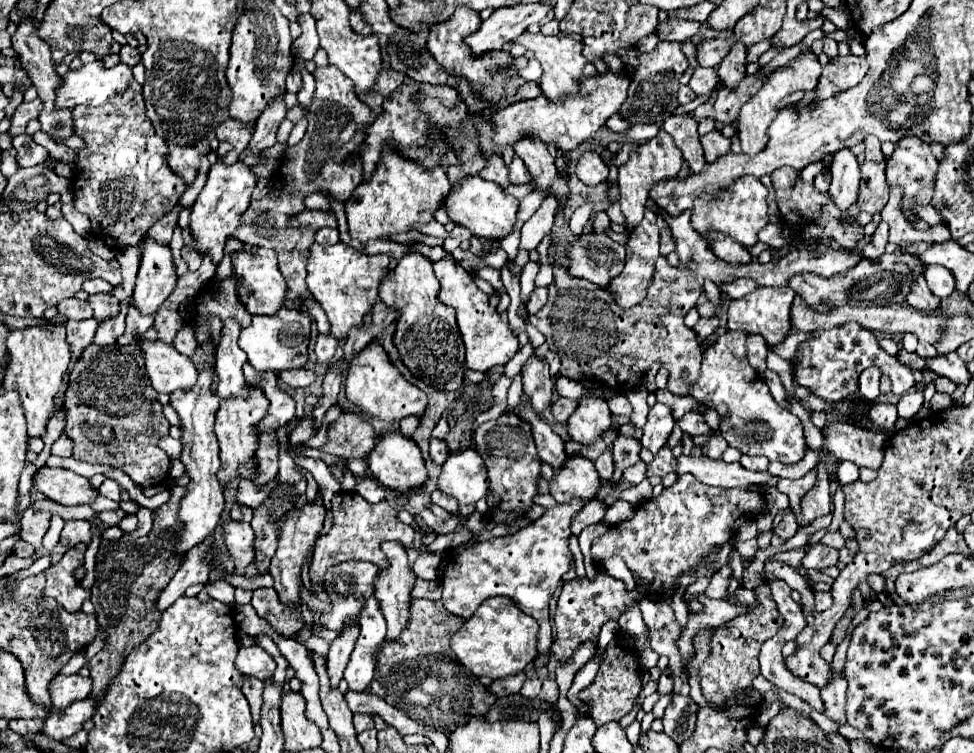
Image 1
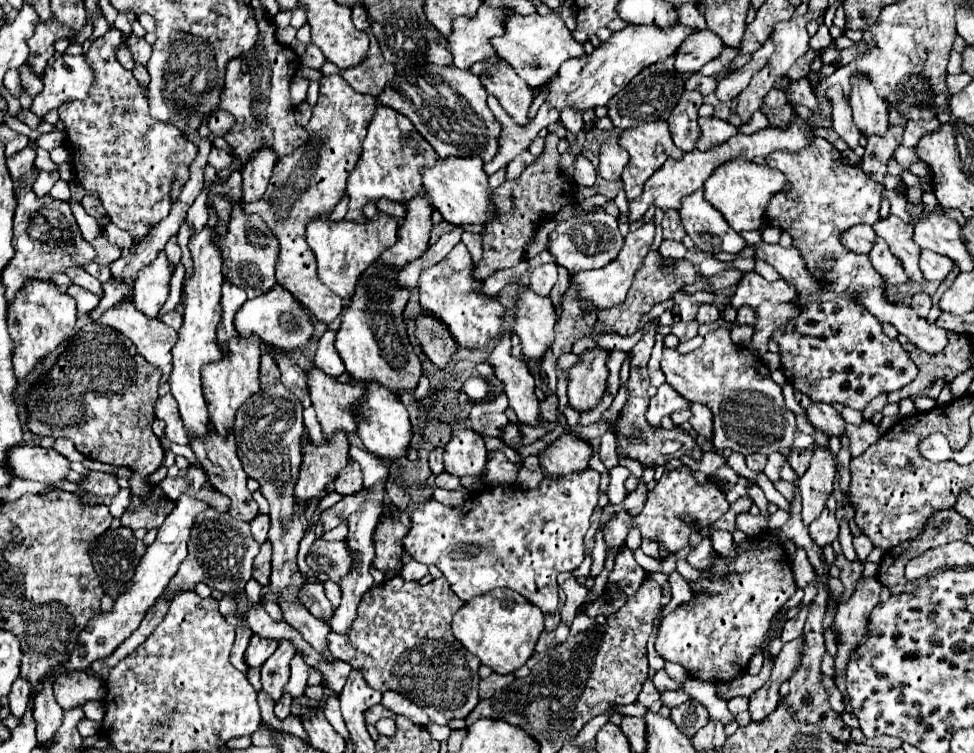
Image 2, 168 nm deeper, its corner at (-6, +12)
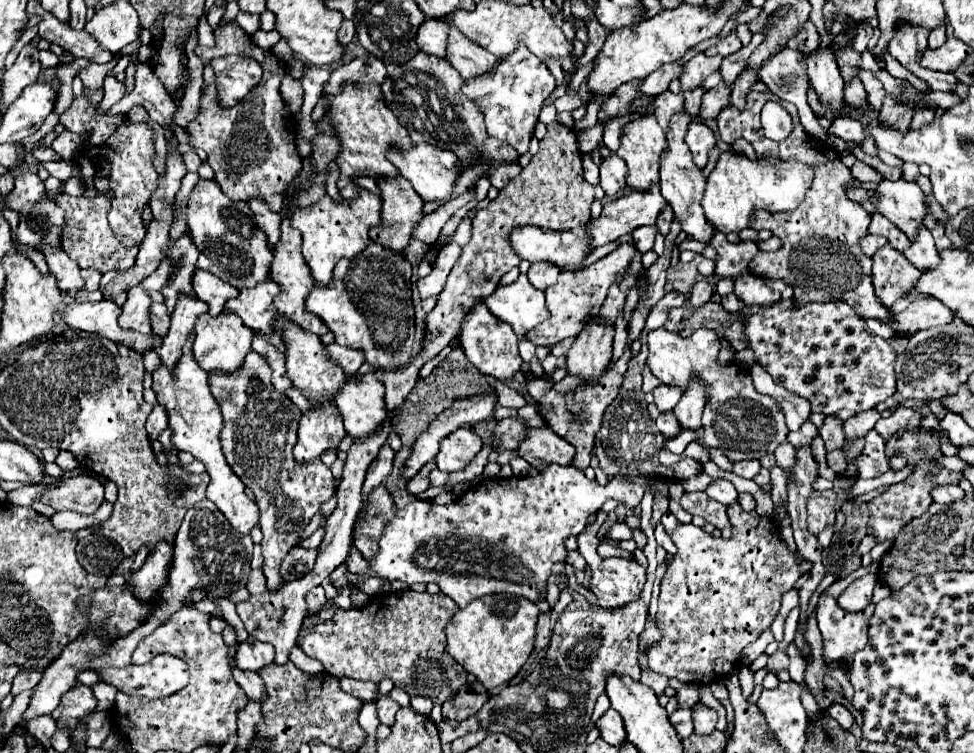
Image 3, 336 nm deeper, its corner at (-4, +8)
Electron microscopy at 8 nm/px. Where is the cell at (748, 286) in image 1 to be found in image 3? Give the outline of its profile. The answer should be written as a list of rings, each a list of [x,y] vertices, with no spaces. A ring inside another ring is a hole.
[[[698,280],[698,282],[694,284],[694,288],[692,288],[692,294],[690,294],[690,302],[692,302],[692,304],[698,308],[698,306],[706,304],[706,302],[712,298],[712,294],[714,294],[712,286],[710,286],[706,280]]]

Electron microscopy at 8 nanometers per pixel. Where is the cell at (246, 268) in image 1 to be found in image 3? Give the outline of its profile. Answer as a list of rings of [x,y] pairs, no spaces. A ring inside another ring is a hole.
[[[200,180],[188,202],[188,230],[194,232],[194,244],[200,250],[198,268],[212,272],[238,290],[254,288],[268,280],[272,264],[272,248],[268,248],[264,232],[256,228],[254,214],[246,202],[226,198],[216,180]]]

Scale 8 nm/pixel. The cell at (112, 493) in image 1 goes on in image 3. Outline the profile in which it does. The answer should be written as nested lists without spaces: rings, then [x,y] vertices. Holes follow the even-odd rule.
[[[74,476],[46,490],[40,500],[56,512],[72,510],[78,514],[94,514],[104,502],[104,486],[92,476]]]

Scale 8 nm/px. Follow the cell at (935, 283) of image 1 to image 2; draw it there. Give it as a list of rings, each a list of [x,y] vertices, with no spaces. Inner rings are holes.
[[[920,250],[920,270],[926,280],[942,282],[954,268],[954,262],[938,252],[932,250]]]

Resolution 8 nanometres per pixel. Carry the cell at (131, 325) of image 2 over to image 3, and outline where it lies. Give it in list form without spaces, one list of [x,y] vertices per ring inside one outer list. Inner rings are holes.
[[[100,300],[94,304],[92,302],[88,302],[88,304],[72,302],[72,304],[64,306],[64,310],[62,310],[62,318],[68,326],[72,326],[76,330],[106,336],[112,342],[132,348],[140,354],[160,346],[160,336],[156,336],[152,332],[148,336],[144,336],[142,332],[128,332],[128,330],[120,328],[118,316],[120,316],[120,306],[112,300]]]

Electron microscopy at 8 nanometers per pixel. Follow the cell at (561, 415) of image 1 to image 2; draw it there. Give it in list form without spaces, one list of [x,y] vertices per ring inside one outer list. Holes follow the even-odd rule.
[[[548,394],[546,400],[540,402],[540,420],[550,420],[556,422],[556,410],[558,410],[558,396],[556,394]]]

